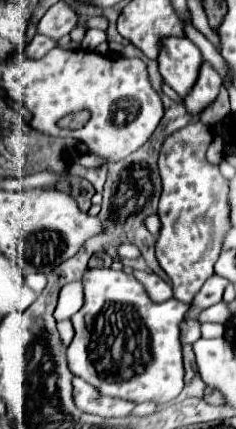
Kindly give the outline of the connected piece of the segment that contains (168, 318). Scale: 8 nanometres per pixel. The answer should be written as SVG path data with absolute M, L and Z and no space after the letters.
M93 268L83 274L85 304L71 318L75 338L67 348L69 370L93 384L103 396L133 402L171 402L183 390L183 356L179 326L189 304L167 300L155 304L133 274L111 268Z

